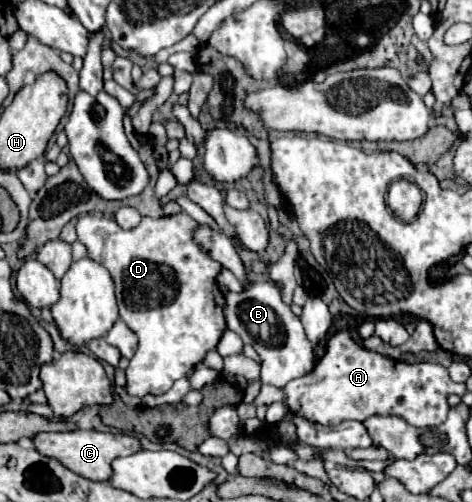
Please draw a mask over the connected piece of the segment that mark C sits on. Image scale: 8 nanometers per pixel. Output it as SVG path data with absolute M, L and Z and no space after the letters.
M69 431L69 433L39 433L35 435L35 445L41 455L59 459L65 467L75 471L77 475L83 475L91 481L109 481L113 473L113 459L133 455L141 451L141 441L127 433L101 433L101 431Z

